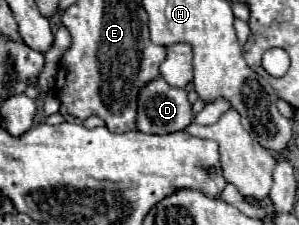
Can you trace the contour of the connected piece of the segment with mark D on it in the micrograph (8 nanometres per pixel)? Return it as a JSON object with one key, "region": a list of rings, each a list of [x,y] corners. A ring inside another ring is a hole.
{"region":[[[162,78],[146,84],[138,96],[136,126],[146,134],[170,134],[192,122],[192,106],[184,88],[170,88]]]}

